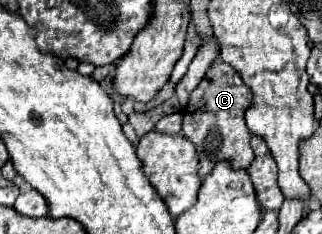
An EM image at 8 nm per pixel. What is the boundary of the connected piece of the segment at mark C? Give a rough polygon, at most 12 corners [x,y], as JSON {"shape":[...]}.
{"shape":[[214,62],[184,108],[200,176],[250,166],[252,90]]}

